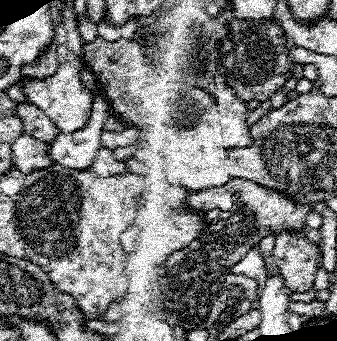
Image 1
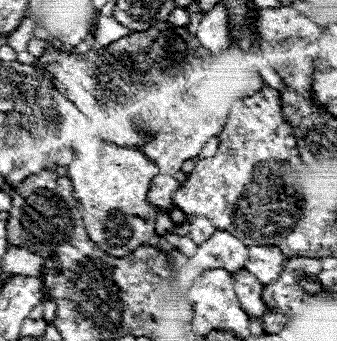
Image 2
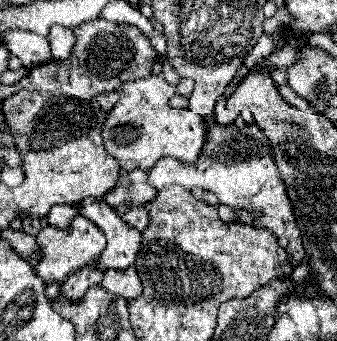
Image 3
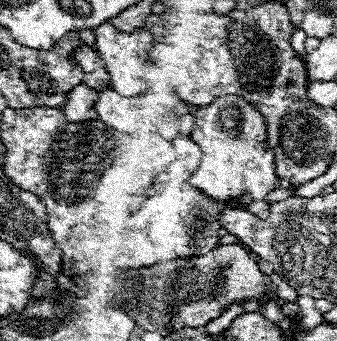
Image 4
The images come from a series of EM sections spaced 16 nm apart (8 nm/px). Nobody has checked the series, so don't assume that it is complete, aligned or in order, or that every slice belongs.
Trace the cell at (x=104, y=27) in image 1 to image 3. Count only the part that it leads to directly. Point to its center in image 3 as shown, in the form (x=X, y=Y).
(x=11, y=177)

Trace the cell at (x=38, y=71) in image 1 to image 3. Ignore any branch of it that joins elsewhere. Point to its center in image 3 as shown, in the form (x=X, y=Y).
(x=26, y=246)

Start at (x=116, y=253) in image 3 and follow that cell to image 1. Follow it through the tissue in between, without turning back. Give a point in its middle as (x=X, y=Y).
(x=74, y=150)

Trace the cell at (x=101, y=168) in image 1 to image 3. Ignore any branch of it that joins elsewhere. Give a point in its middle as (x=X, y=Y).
(x=138, y=218)

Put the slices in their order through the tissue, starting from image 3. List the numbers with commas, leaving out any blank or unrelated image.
3, 4, 2, 1

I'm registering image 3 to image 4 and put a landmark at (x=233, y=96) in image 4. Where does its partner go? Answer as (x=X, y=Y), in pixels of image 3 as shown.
(x=104, y=135)

